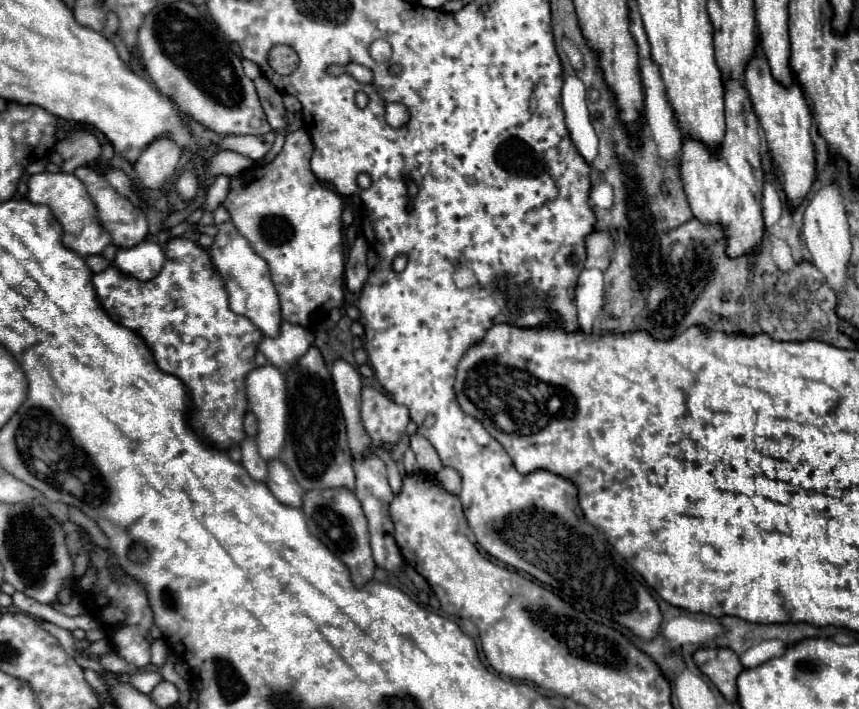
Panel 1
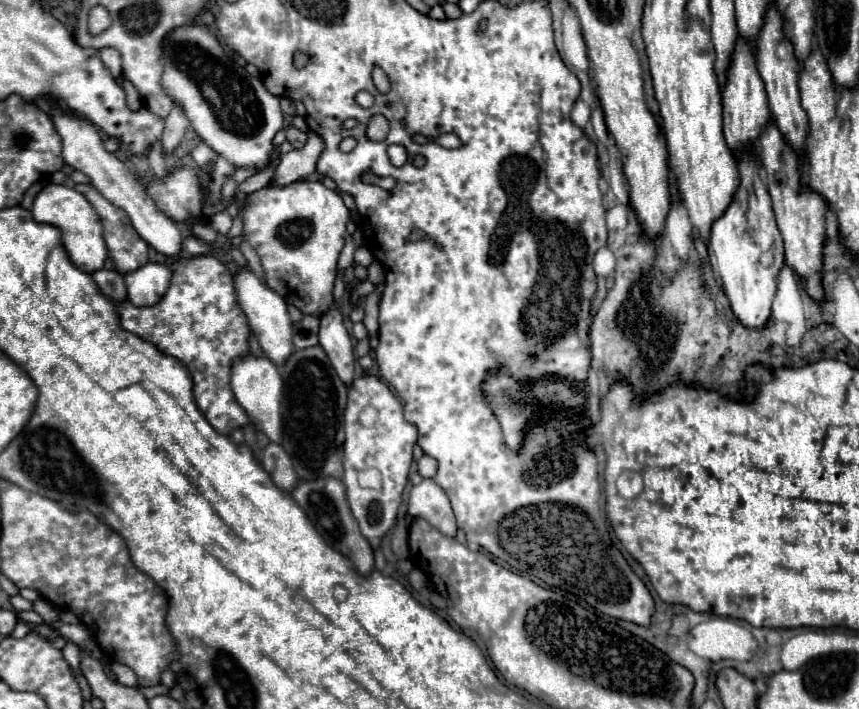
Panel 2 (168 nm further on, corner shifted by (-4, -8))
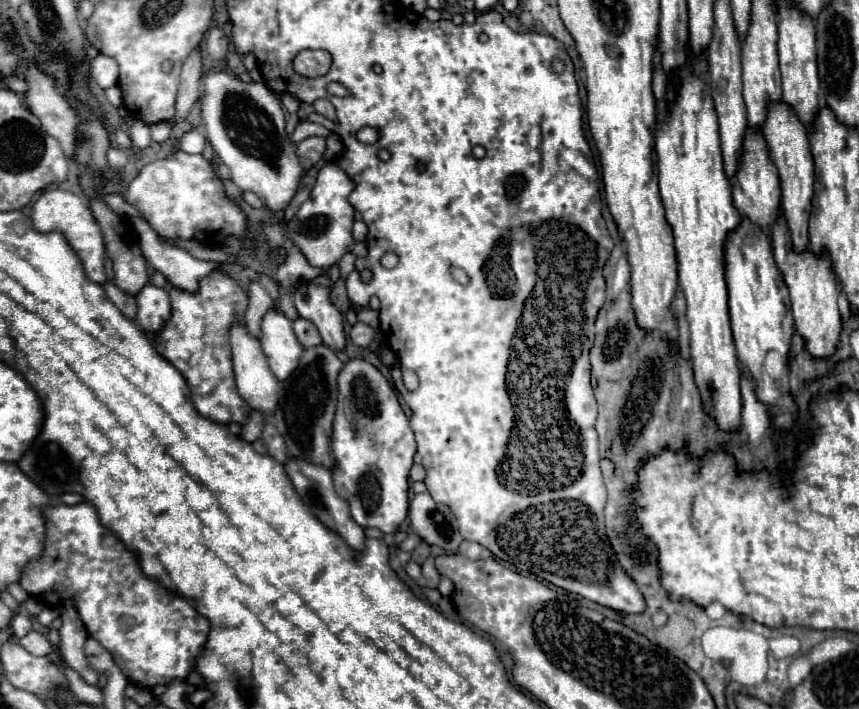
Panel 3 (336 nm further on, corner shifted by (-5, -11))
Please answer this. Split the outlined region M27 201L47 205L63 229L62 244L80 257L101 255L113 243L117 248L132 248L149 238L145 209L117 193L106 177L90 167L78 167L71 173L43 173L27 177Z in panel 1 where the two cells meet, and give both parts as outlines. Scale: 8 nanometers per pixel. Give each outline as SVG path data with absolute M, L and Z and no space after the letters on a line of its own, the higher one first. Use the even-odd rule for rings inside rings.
M78 167L73 171L73 175L84 183L90 198L92 198L94 205L96 205L102 227L111 235L111 243L113 245L117 248L132 248L149 238L149 223L146 220L145 209L136 206L130 199L117 193L106 181L104 175L97 173L97 171L90 169L90 167Z
M43 173L27 177L28 192L25 190L27 201L36 205L47 205L63 229L62 244L80 257L101 255L111 243L111 235L101 225L96 205L90 198L84 183L71 173Z

